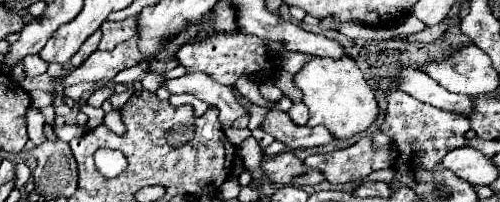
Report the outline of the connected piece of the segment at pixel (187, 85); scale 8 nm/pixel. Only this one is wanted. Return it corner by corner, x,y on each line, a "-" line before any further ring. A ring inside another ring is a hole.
186,73
184,77
168,79
164,87
168,87
172,93
192,93
198,99
206,101
208,105
218,107
222,127
230,127
238,117
250,115
250,111
238,101
236,91
232,87
214,83
214,79
210,79
208,75

